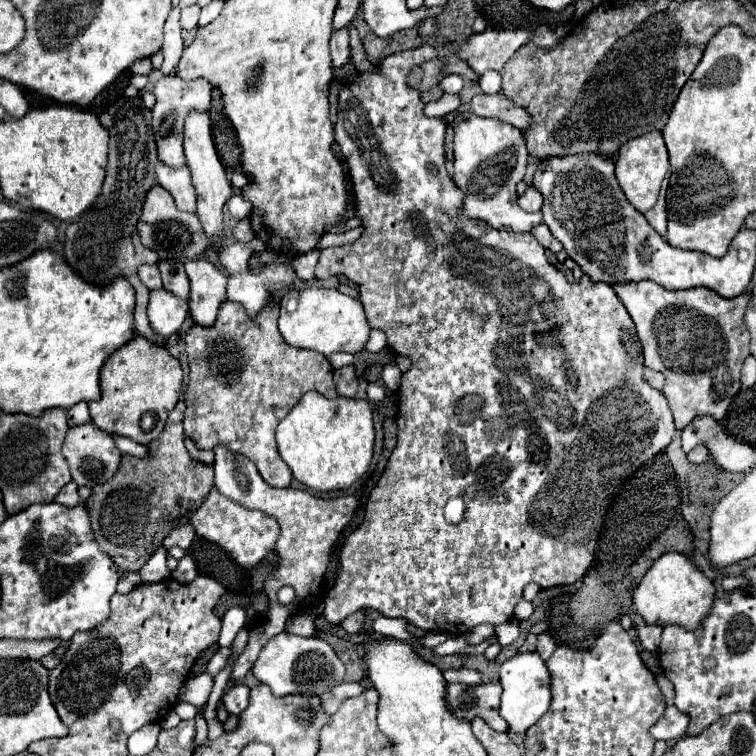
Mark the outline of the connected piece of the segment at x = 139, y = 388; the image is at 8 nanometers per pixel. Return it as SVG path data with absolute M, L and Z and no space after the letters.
M135 337L105 361L101 369L101 399L87 403L91 419L107 433L117 433L147 445L157 439L169 411L179 401L183 385L181 377L181 363L163 345Z

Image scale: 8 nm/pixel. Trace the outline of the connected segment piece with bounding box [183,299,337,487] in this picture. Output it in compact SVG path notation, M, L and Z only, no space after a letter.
M273 299L267 303L267 307L259 313L259 317L249 319L245 309L239 303L225 301L219 309L219 317L215 325L201 327L193 325L187 331L187 357L189 357L189 369L191 379L185 391L185 431L187 437L199 447L199 449L213 449L217 443L223 443L231 451L239 451L245 457L249 457L255 467L259 469L261 477L271 487L289 487L291 483L291 471L283 463L283 459L277 453L275 443L275 429L279 421L291 411L291 407L299 401L299 397L305 391L319 391L321 395L333 399L337 397L335 385L333 385L333 369L329 361L319 355L317 351L309 349L295 349L285 343L277 329L277 315L279 307L273 303Z

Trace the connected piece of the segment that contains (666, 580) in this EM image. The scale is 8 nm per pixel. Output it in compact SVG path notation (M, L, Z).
M665 551L653 561L649 571L643 575L639 585L633 589L633 607L645 619L645 623L669 625L677 623L687 629L699 627L701 619L713 605L715 587L689 559L677 551Z

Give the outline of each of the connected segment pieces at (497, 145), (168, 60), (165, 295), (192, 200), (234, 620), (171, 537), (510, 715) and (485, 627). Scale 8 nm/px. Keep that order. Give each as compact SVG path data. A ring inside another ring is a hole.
M469 117L455 127L453 139L453 183L463 191L465 201L461 217L479 219L495 229L507 231L529 231L539 225L541 213L525 213L517 207L515 185L525 175L527 149L523 133L501 119L491 117Z
M175 5L167 17L167 23L165 23L165 43L163 43L163 55L165 55L165 61L163 61L163 67L161 67L161 73L165 75L171 75L179 63L179 57L181 57L181 51L183 51L183 43L181 43L181 25L179 25L179 15L181 15L181 9Z
M165 289L151 291L149 297L149 307L147 307L147 317L151 323L151 329L161 335L163 339L171 337L173 333L179 331L183 321L189 315L189 307L183 299L177 299Z
M157 163L157 183L171 193L171 197L175 199L175 205L181 211L195 213L197 195L195 195L195 187L191 183L189 167L171 169L171 167L165 167L163 163Z
M231 607L222 619L221 632L218 639L220 647L229 647L237 635L237 631L245 625L245 611L239 607Z
M185 521L185 523L179 523L171 529L171 533L163 539L163 545L165 545L165 549L169 549L173 545L177 545L181 549L189 549L193 539L195 539L195 531L193 531L191 523Z
M519 653L501 665L499 675L501 675L501 685L503 685L499 713L509 723L511 731L523 733L549 709L551 673L547 671L547 665L539 653Z
M480 624L464 634L464 637L469 645L475 646L493 635L494 626L491 624Z

